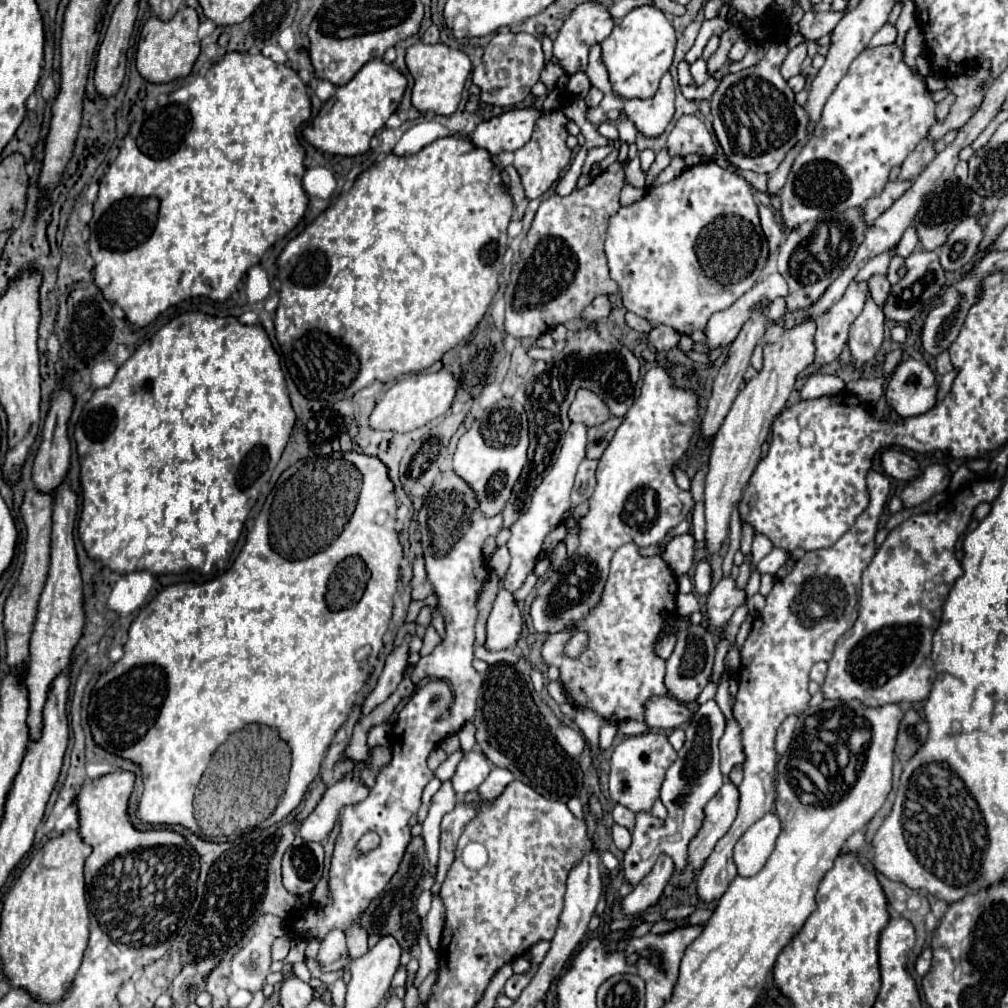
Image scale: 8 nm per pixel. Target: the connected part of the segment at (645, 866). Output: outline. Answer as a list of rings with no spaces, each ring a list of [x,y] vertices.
[[[708,700],[698,708],[686,726],[686,742],[678,752],[676,762],[666,772],[660,800],[668,810],[664,820],[646,812],[636,814],[636,828],[632,832],[632,846],[626,850],[624,874],[626,880],[636,886],[650,872],[659,854],[668,854],[676,864],[676,874],[682,874],[688,866],[688,844],[696,836],[704,822],[704,806],[716,796],[722,786],[718,740],[724,734],[724,714],[714,700]]]

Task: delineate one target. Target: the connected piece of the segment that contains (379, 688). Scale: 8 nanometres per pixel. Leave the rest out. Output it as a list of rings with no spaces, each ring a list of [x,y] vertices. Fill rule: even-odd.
[[[406,634],[404,642],[386,658],[384,672],[378,678],[378,684],[372,690],[372,694],[366,698],[366,702],[362,706],[362,714],[368,714],[372,708],[376,708],[378,704],[382,704],[396,690],[396,686],[400,684],[400,680],[404,676],[404,668],[408,666],[408,656],[410,656],[408,642],[411,641],[412,637],[410,634]]]

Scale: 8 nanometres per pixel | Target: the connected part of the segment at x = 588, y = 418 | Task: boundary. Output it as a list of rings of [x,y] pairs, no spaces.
[[[578,390],[576,400],[570,406],[572,422],[582,422],[586,426],[600,426],[608,418],[610,418],[610,412],[604,406],[602,398],[598,398],[590,390]]]

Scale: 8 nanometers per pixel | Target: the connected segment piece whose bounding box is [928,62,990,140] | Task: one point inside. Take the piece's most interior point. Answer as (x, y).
(968, 96)

